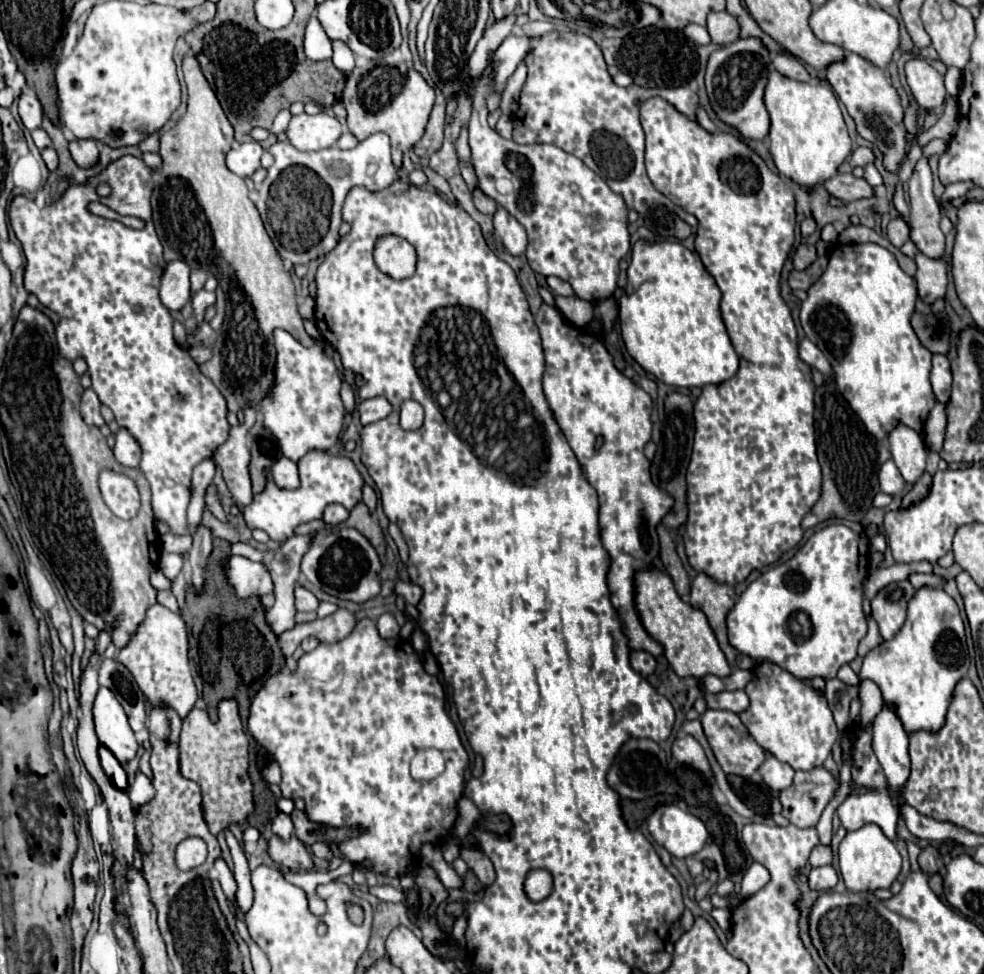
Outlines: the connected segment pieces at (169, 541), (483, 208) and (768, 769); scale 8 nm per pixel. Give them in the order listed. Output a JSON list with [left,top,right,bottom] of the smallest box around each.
[[160,534,192,554],[474,188,496,214],[758,754,794,790]]

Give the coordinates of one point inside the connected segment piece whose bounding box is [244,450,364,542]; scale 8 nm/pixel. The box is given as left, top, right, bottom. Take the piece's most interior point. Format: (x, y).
(325, 479)

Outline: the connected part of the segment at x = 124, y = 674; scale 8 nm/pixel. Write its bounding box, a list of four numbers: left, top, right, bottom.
[100,658,146,734]

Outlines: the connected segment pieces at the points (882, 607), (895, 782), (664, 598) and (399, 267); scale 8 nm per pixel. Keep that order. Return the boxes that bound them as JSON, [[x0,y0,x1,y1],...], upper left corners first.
[[872,582,916,640],[872,702,910,794],[634,568,730,678],[374,236,416,280]]

